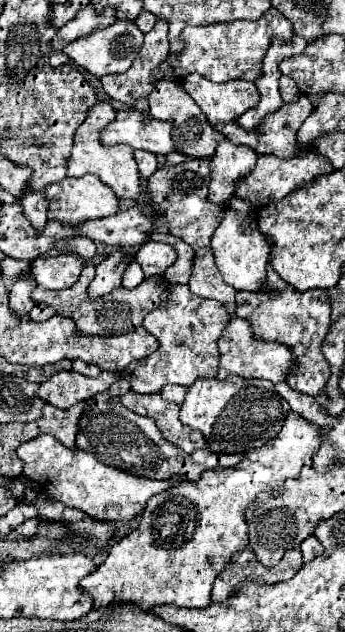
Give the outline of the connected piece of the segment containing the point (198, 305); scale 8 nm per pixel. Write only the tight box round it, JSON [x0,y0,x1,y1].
[123,285,231,393]

